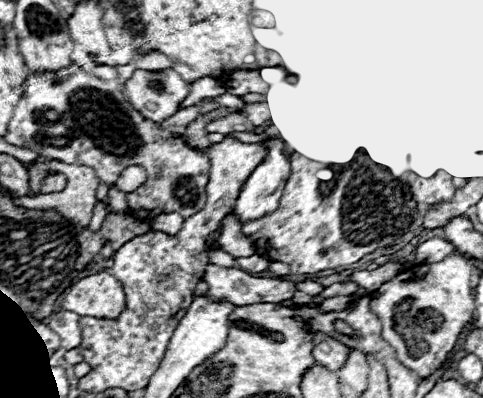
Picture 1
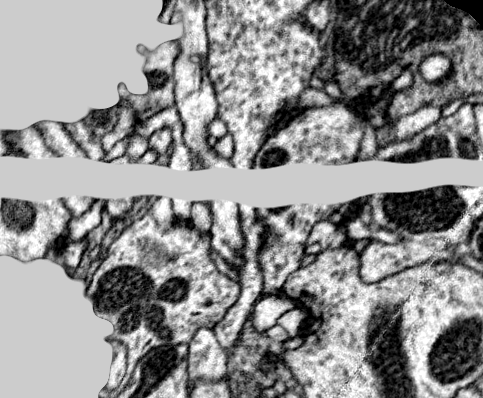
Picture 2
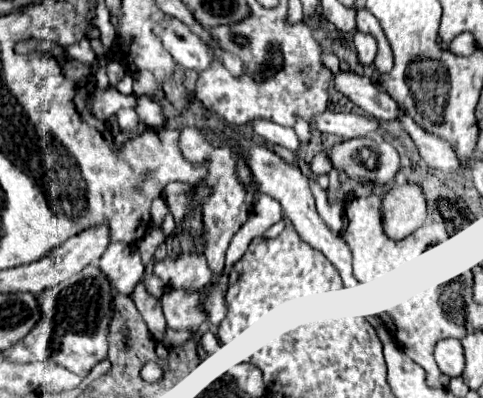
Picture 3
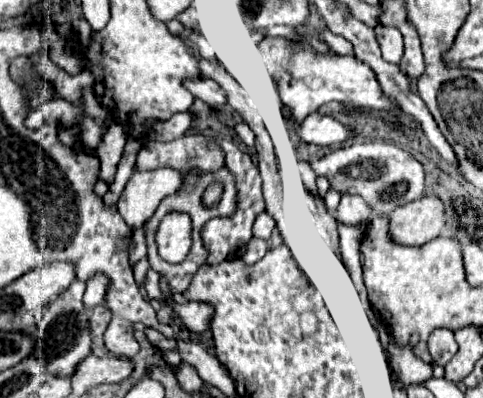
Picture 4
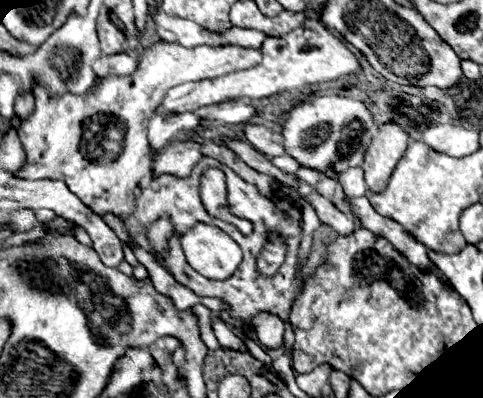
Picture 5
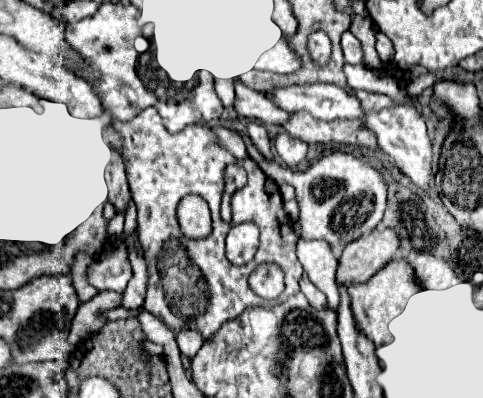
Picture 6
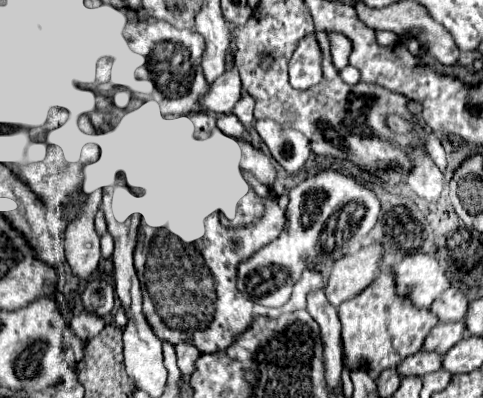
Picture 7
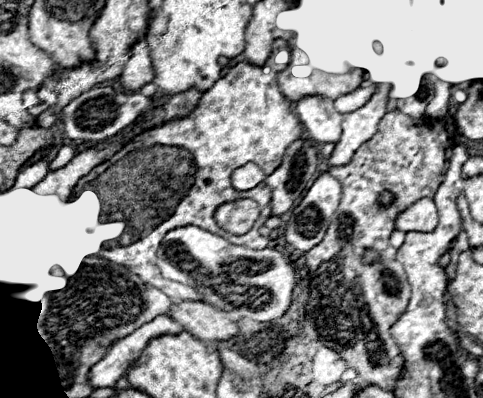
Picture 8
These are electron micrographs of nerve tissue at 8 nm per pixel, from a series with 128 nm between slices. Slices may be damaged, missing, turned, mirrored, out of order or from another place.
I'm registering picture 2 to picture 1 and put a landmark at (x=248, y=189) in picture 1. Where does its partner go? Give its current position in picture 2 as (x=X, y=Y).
(x=248, y=242)

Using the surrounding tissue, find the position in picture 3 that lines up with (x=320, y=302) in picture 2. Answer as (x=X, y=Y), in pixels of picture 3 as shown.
(x=123, y=161)

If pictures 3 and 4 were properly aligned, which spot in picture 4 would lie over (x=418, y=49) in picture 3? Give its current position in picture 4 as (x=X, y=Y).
(x=443, y=61)

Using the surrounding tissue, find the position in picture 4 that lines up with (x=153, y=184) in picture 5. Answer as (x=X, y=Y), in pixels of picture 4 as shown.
(x=174, y=147)

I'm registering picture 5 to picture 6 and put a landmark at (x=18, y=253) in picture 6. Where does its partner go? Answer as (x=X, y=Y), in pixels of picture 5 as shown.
(x=83, y=370)

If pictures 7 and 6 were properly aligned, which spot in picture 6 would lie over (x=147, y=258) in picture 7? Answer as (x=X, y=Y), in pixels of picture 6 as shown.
(x=154, y=256)

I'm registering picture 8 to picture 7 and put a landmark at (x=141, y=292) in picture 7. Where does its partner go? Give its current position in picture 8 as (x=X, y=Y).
(x=114, y=157)

